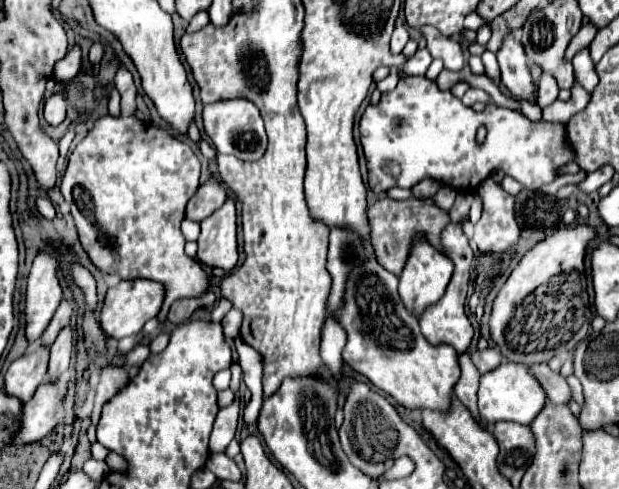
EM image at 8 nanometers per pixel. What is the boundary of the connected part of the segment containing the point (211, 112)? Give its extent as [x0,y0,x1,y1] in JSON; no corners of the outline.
[203,97,267,161]

